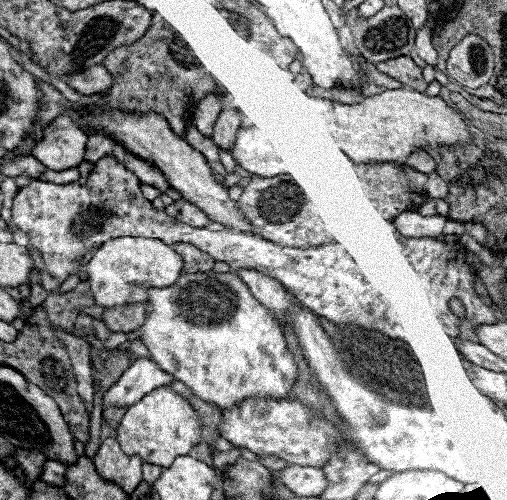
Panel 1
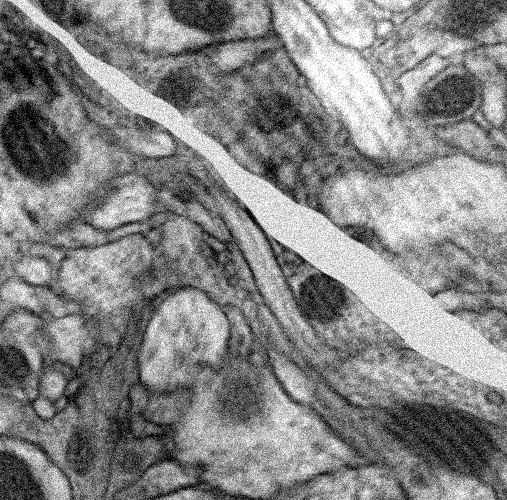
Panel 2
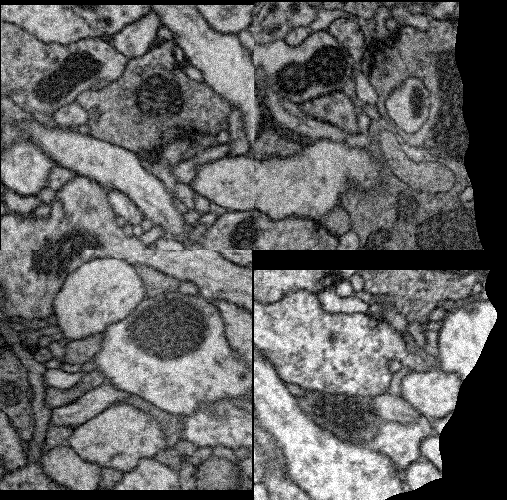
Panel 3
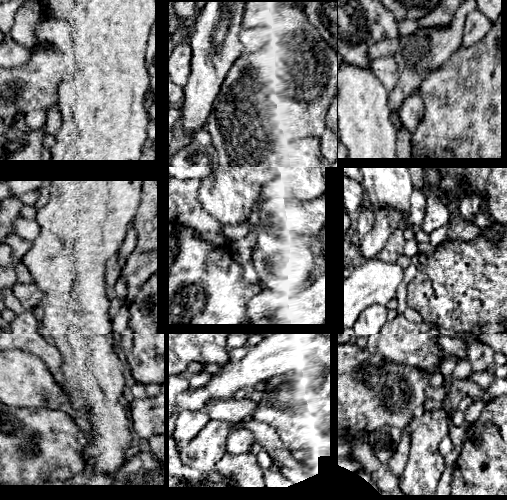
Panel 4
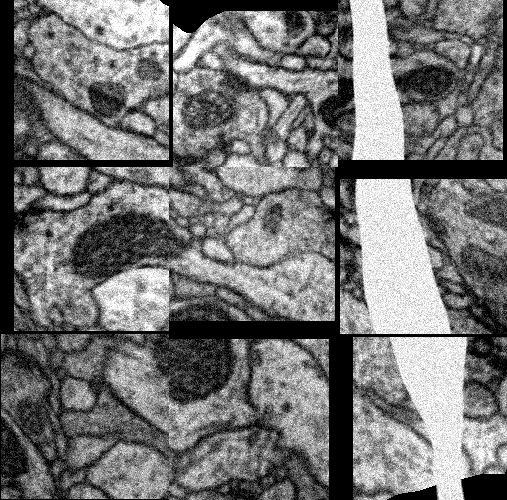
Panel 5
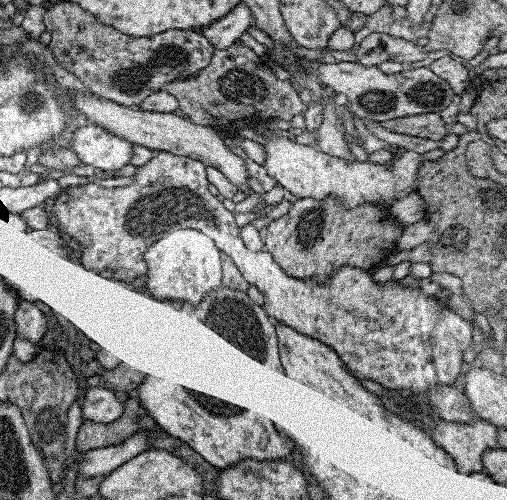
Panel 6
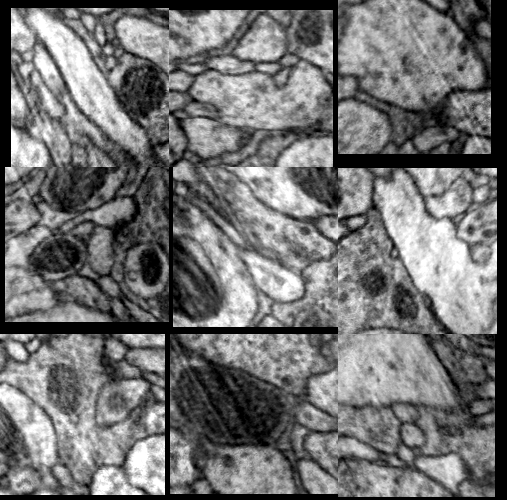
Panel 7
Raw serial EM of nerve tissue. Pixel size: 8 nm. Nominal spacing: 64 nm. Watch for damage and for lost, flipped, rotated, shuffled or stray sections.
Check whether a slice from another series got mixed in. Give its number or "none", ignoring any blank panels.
4

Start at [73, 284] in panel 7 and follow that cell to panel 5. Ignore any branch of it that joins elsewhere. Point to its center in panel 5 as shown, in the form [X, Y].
[412, 119]

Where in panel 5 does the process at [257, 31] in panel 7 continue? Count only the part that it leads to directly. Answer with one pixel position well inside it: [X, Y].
[63, 174]

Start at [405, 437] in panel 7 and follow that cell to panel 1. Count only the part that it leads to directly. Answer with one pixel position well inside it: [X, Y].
[437, 189]

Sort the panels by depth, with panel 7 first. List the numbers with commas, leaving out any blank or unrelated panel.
7, 2, 1, 3, 6, 5

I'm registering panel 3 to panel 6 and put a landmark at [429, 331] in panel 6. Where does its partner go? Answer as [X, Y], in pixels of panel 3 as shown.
[364, 347]

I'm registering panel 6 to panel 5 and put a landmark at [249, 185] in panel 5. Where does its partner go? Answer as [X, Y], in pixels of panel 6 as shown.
[291, 182]

